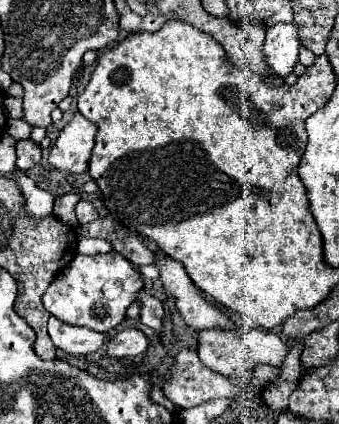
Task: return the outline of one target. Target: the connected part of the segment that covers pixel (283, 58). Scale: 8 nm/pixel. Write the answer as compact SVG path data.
M274 24L266 32L266 42L264 42L264 56L268 60L268 66L278 74L278 76L288 76L298 62L298 50L300 50L300 40L298 40L298 28L294 24Z

